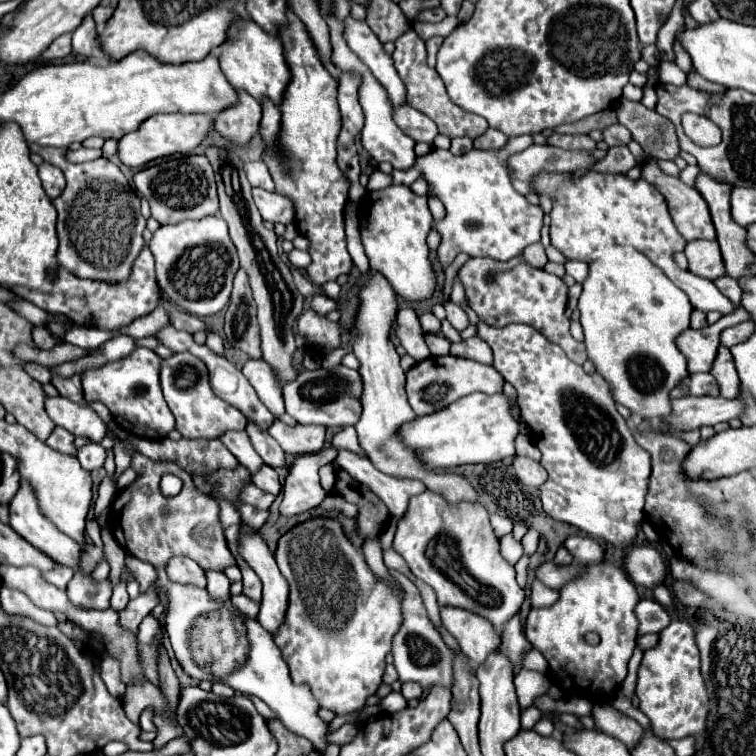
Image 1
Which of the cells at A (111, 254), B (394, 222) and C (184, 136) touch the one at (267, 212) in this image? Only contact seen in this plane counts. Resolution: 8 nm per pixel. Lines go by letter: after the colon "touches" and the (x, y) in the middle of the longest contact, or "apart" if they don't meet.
A: apart
B: apart
C: apart

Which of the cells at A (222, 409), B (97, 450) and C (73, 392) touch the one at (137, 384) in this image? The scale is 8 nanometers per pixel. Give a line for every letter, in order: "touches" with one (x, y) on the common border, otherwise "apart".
A: touches (163, 395)
B: apart
C: touches (82, 388)

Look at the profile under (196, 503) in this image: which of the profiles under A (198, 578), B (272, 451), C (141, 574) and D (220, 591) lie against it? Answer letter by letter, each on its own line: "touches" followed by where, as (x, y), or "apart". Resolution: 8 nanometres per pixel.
A: touches (189, 558)
B: apart
C: touches (144, 561)
D: touches (214, 570)

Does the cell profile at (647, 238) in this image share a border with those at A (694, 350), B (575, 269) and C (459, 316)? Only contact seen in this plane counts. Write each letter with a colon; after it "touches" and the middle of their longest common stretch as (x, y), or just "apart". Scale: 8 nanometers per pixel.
A: touches (732, 312)
B: touches (578, 260)
C: apart

